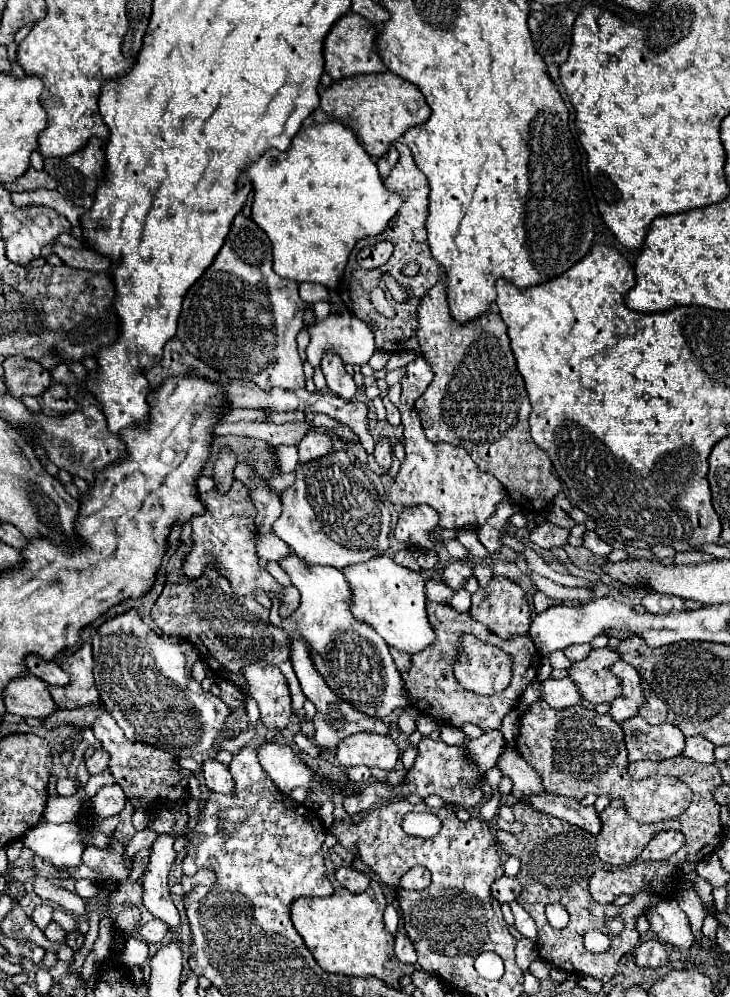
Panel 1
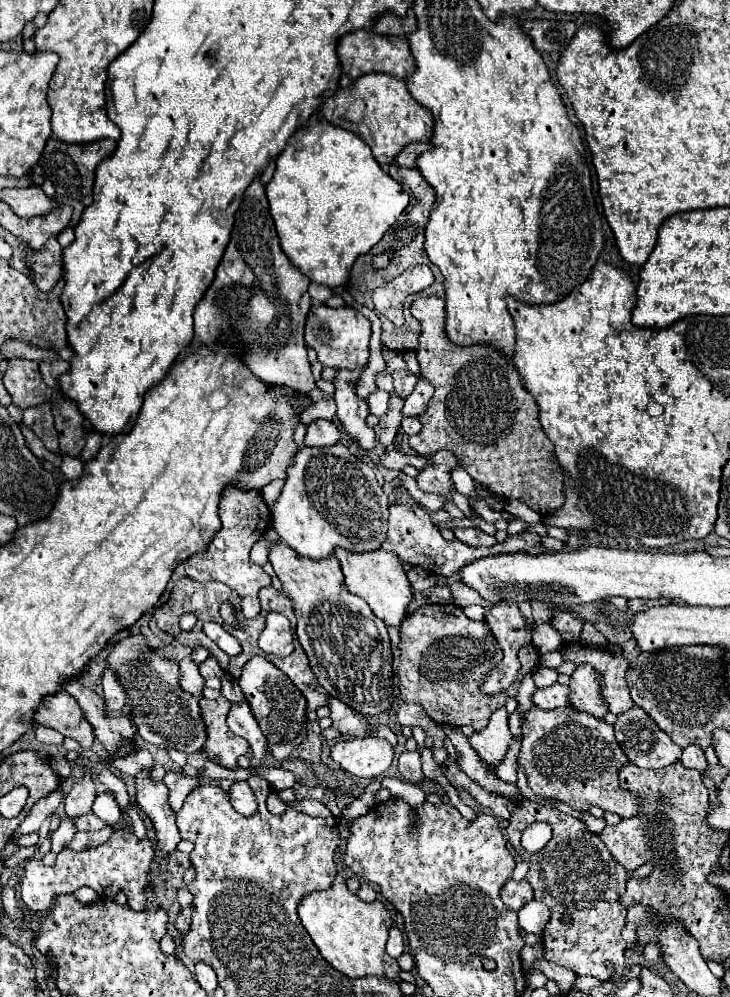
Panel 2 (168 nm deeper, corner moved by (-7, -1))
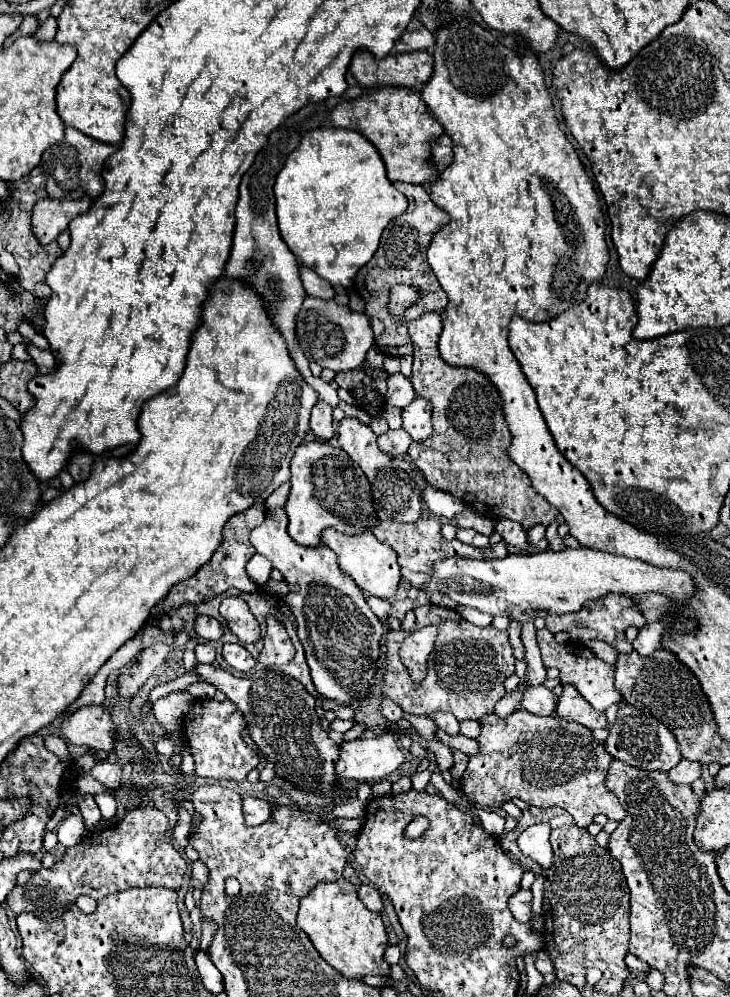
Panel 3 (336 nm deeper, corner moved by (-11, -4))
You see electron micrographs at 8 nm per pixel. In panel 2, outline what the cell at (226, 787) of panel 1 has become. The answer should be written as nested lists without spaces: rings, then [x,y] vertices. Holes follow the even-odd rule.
[[[233,782],[229,788],[229,798],[233,808],[243,816],[251,816],[257,810],[255,794],[247,782]]]

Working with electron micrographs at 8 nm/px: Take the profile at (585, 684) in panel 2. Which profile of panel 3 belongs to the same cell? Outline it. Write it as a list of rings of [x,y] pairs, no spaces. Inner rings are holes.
[[[565,685],[565,687],[563,687],[563,695],[561,695],[561,699],[557,701],[557,707],[555,707],[555,717],[565,719],[565,721],[575,721],[575,723],[587,727],[589,731],[607,727],[607,717],[605,717],[605,713],[597,713],[597,711],[577,693],[577,689],[573,689],[573,685]]]

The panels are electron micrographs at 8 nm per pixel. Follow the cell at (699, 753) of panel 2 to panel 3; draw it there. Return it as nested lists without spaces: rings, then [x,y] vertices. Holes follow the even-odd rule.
[[[681,759],[667,775],[669,775],[669,779],[671,779],[673,783],[679,783],[679,785],[691,785],[695,779],[701,777],[701,763]]]

